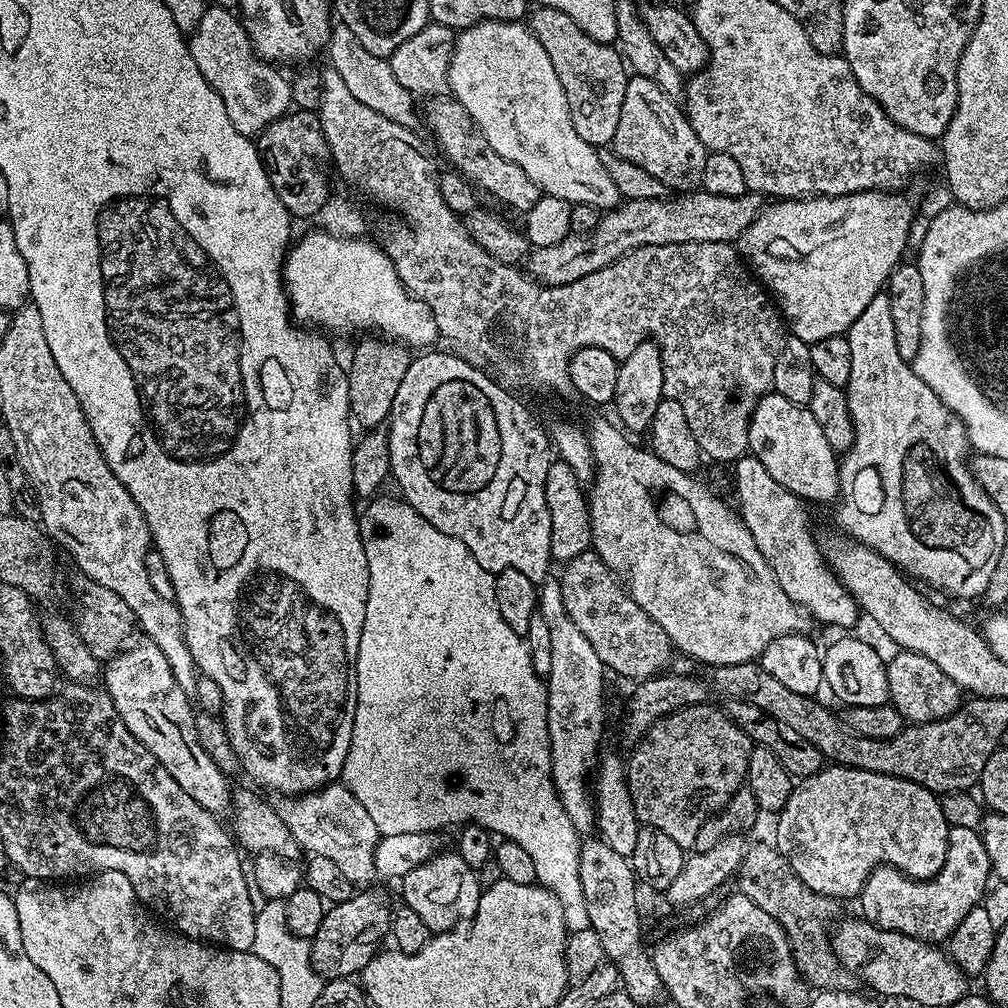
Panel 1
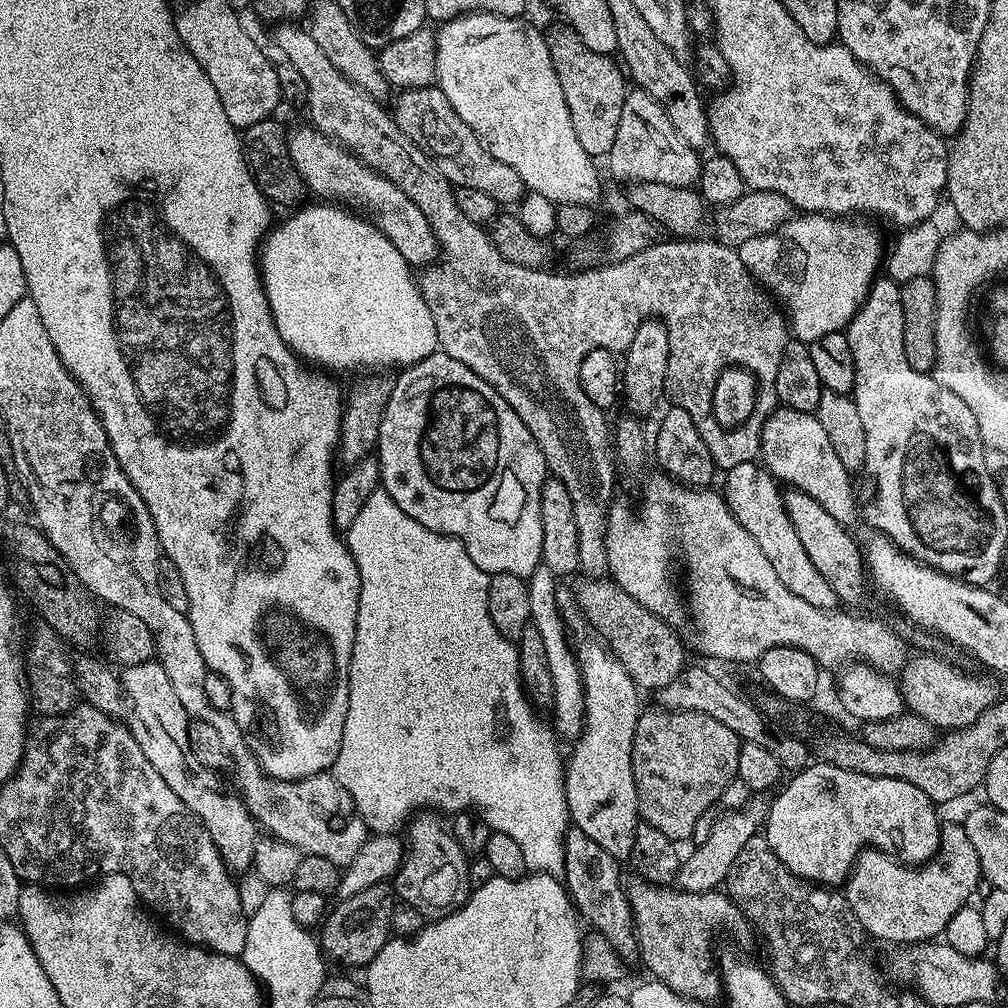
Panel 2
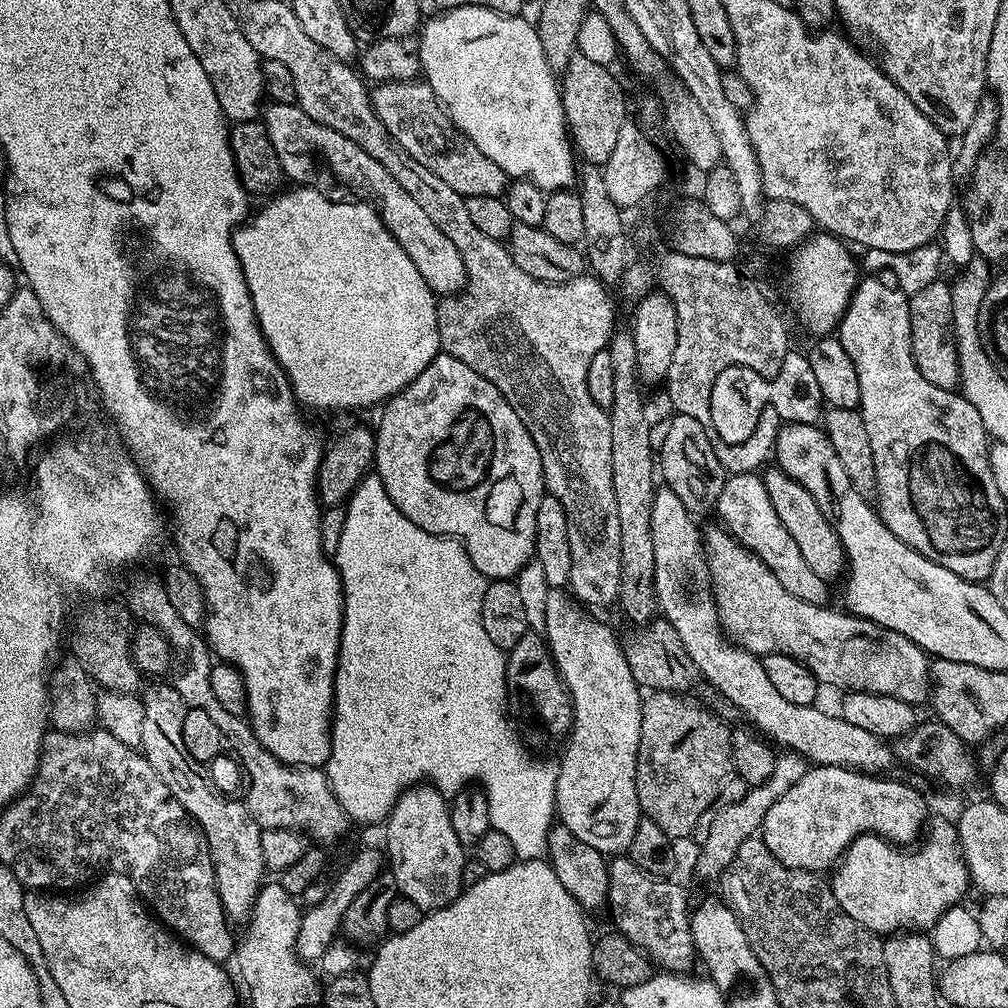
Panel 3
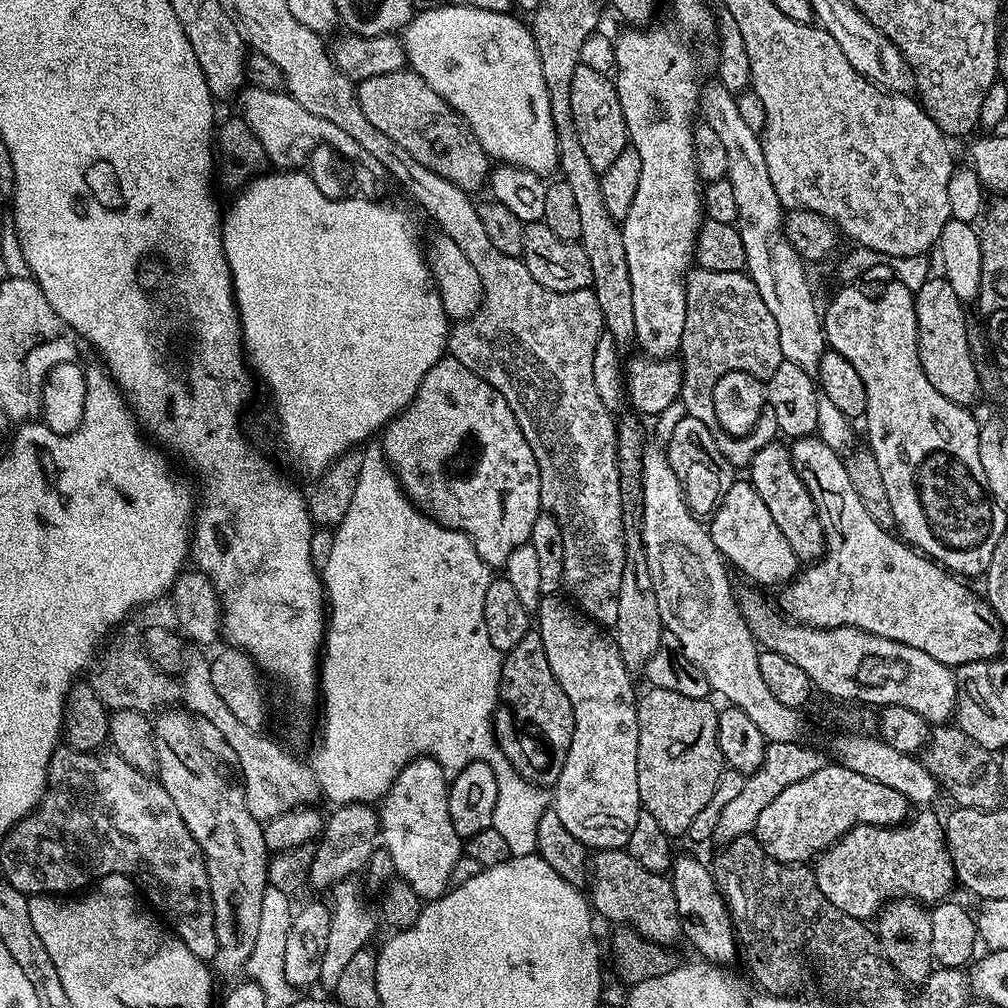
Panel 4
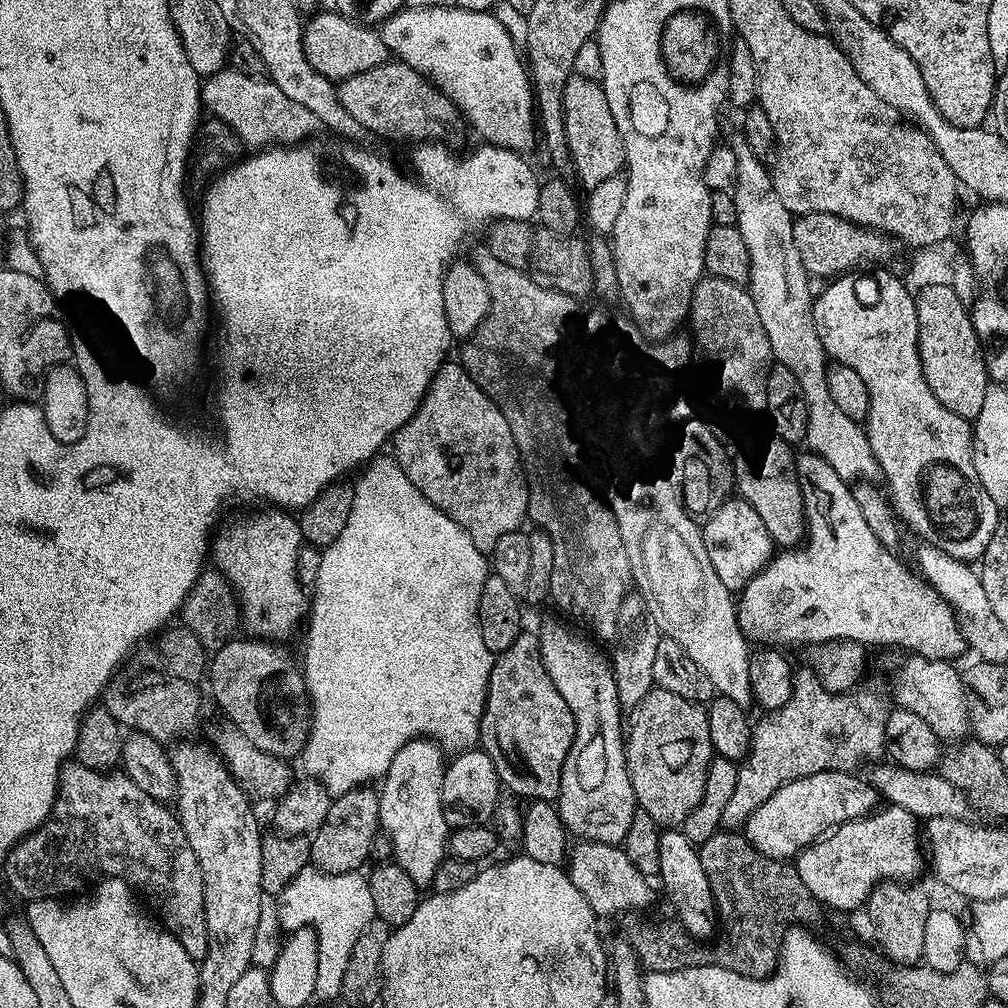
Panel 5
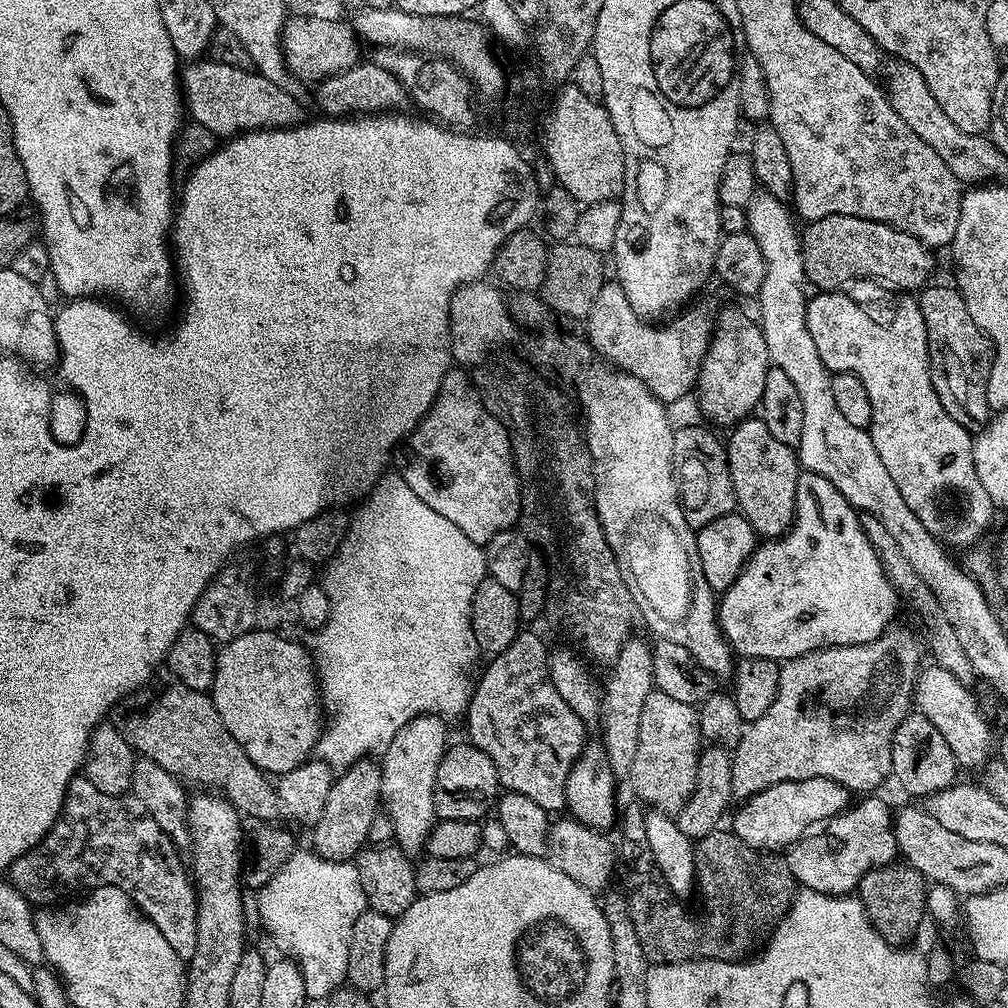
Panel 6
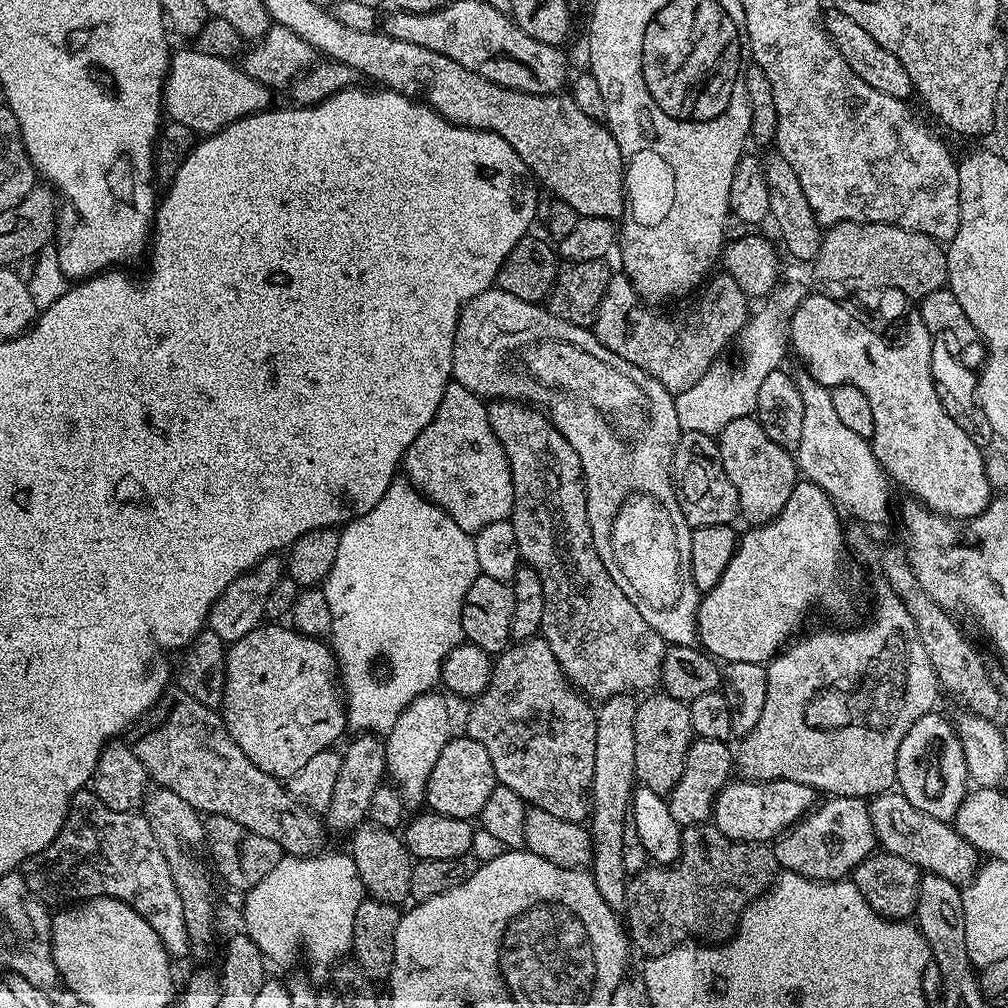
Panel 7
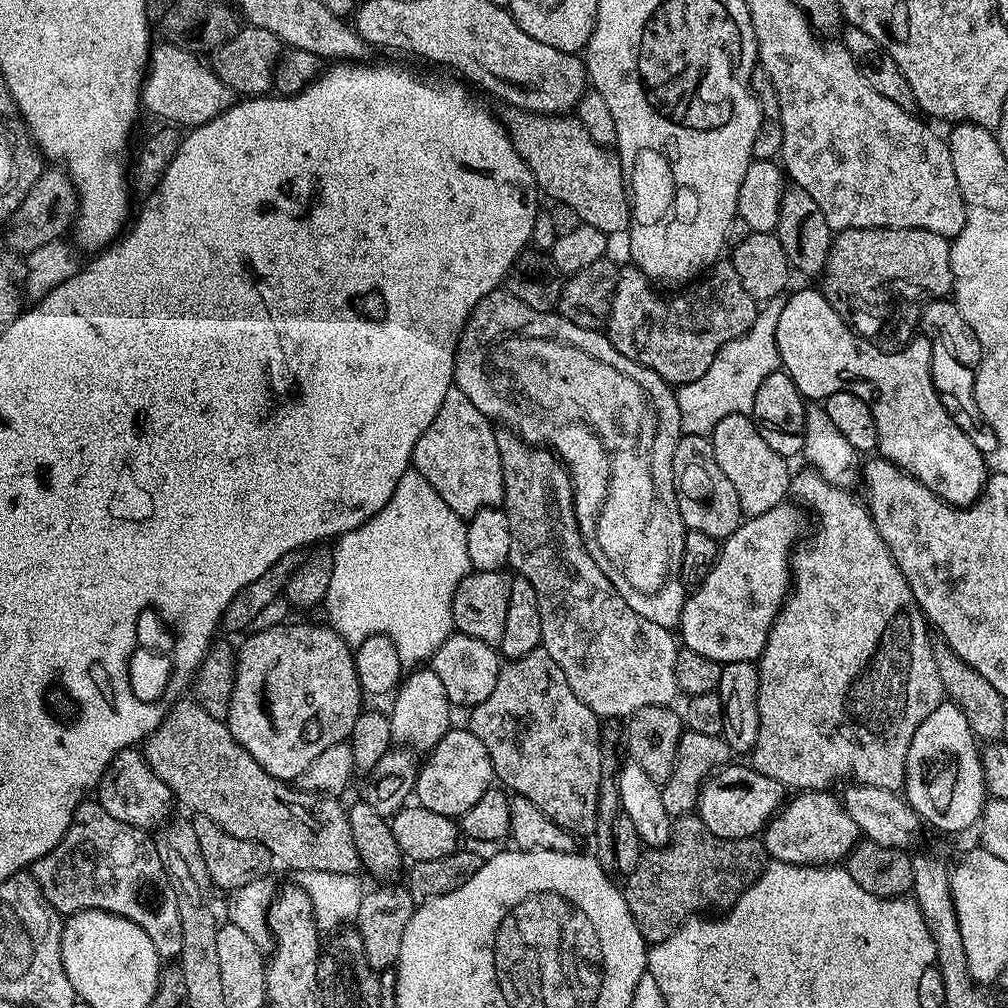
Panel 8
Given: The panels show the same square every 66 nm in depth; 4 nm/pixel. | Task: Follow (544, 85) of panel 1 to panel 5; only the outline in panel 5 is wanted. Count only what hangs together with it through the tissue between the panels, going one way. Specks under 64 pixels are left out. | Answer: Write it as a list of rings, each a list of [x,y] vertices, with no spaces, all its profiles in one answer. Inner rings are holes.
[[[405,7],[379,25],[378,31],[389,53],[419,72],[452,99],[470,128],[481,136],[481,141],[497,144],[499,148],[511,148],[521,154],[527,153],[527,148],[535,140],[537,143],[538,113],[525,57],[511,40],[505,26],[491,11]]]

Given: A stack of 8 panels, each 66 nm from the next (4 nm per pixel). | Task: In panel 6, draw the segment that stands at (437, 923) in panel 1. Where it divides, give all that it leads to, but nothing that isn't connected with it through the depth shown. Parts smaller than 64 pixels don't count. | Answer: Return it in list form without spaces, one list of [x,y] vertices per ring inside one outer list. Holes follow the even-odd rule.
[[[438,716],[414,718],[402,726],[398,734],[394,734],[379,761],[382,774],[380,798],[383,811],[393,820],[395,847],[412,858],[419,857],[425,851],[432,826],[438,820],[434,806],[434,786],[438,766],[450,744],[448,728],[444,724],[447,723]]]

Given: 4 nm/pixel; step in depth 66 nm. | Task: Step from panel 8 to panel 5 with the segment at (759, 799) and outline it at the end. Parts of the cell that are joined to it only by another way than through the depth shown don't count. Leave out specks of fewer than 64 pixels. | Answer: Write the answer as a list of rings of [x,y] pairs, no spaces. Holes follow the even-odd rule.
[[[823,772],[798,778],[770,794],[742,825],[742,834],[762,854],[775,860],[791,861],[803,848],[821,836],[859,816],[876,811],[882,797],[867,779],[850,772]]]

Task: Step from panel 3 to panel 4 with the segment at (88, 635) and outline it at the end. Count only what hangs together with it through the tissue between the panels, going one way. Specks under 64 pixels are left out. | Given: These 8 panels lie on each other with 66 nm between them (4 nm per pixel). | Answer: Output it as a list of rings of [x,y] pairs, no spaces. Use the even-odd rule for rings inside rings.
[[[125,622],[115,629],[110,643],[103,649],[102,659],[95,665],[91,673],[93,676],[90,676],[94,694],[98,694],[105,708],[112,712],[156,714],[165,708],[179,705],[182,700],[181,681],[153,664],[144,650],[141,625],[132,623]]]

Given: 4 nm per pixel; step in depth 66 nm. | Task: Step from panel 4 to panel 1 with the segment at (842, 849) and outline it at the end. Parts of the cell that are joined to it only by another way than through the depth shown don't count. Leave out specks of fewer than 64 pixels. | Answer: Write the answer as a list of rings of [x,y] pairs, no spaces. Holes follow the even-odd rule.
[[[954,824],[948,829],[946,862],[934,878],[915,880],[896,868],[881,866],[874,869],[864,883],[858,903],[864,911],[861,912],[863,919],[871,924],[906,934],[910,938],[944,942],[956,929],[958,922],[970,914],[970,910],[981,907],[993,876],[983,835],[976,828]]]

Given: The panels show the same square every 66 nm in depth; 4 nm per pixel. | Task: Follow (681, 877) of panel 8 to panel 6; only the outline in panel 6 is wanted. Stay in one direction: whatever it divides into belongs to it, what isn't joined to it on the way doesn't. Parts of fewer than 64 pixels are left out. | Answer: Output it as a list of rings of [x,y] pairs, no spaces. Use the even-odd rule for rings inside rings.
[[[717,830],[706,834],[701,840],[695,841],[694,847],[696,886],[698,896],[704,899],[705,916],[692,917],[680,905],[683,903],[678,897],[662,882],[640,882],[628,896],[630,922],[634,922],[634,934],[638,934],[638,942],[642,942],[642,950],[649,965],[681,964],[687,960],[743,960],[757,947],[756,939],[775,928],[776,923],[788,913],[792,897],[798,891],[796,879],[779,855],[746,846],[746,842],[739,840],[731,830]]]

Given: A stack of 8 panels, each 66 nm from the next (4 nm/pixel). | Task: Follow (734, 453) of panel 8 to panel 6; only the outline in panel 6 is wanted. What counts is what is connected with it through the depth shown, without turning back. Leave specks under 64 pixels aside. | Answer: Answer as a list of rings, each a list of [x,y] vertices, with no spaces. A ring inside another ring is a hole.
[[[758,418],[741,420],[729,432],[732,433],[728,440],[726,436],[728,469],[739,515],[748,519],[757,537],[783,536],[796,516],[796,487],[802,471],[793,445],[778,442],[778,438],[766,430],[766,422]]]

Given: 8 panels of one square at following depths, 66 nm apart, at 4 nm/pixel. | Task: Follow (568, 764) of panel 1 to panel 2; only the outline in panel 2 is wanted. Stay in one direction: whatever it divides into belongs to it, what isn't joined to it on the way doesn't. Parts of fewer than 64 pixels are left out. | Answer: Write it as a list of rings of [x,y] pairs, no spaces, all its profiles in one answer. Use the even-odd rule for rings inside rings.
[[[540,563],[532,576],[527,577],[528,593],[530,594],[530,621],[531,627],[542,634],[542,642],[546,642],[546,659],[550,661],[550,678],[554,682],[552,691],[551,723],[557,737],[571,736],[577,738],[584,730],[584,716],[586,714],[586,702],[584,701],[583,676],[580,673],[579,662],[576,653],[570,643],[570,635],[565,627],[562,614],[557,603],[556,587],[558,578],[550,566]]]

